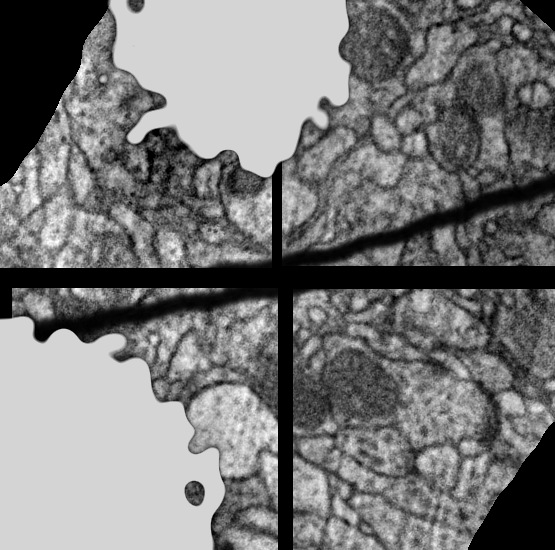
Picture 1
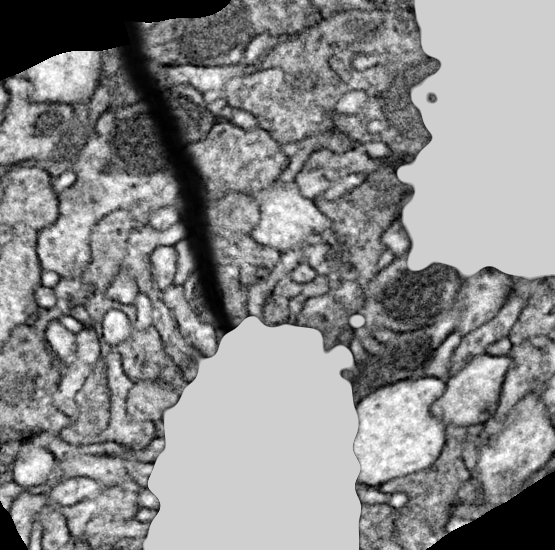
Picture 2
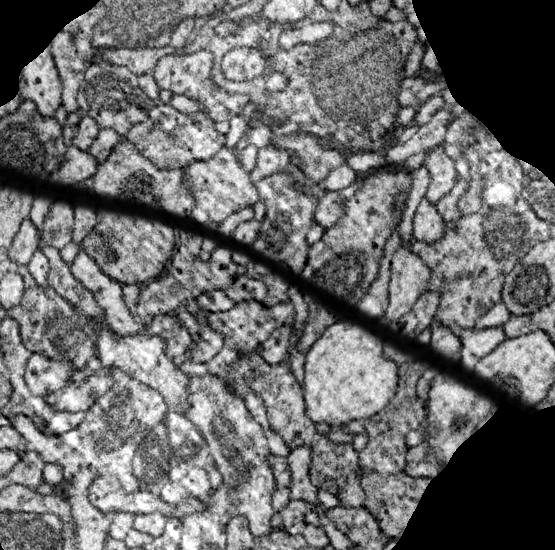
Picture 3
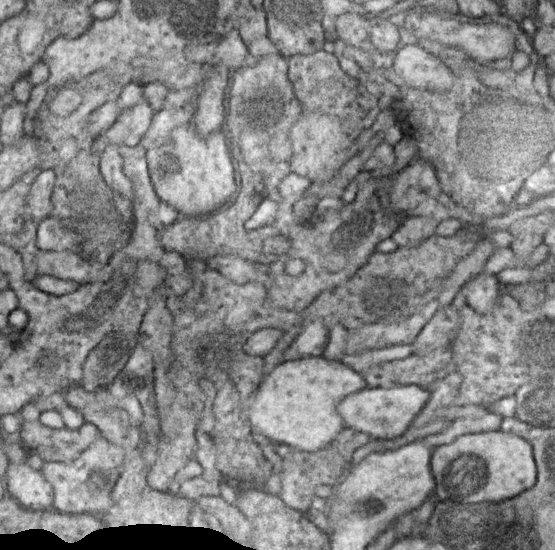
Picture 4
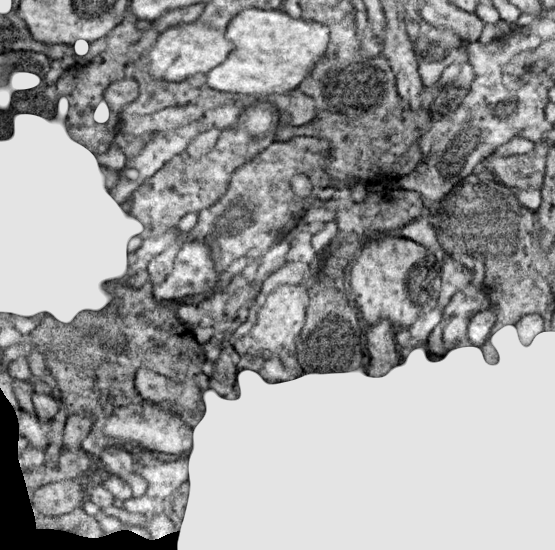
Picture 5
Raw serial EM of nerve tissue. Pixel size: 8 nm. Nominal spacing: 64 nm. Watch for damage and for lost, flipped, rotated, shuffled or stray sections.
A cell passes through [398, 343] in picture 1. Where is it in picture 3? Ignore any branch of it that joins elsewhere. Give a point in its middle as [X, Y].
[329, 207]

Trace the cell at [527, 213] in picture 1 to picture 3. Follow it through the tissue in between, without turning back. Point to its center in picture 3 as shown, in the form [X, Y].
[184, 74]

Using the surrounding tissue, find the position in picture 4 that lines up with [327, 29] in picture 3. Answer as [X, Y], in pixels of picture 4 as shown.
[503, 81]

